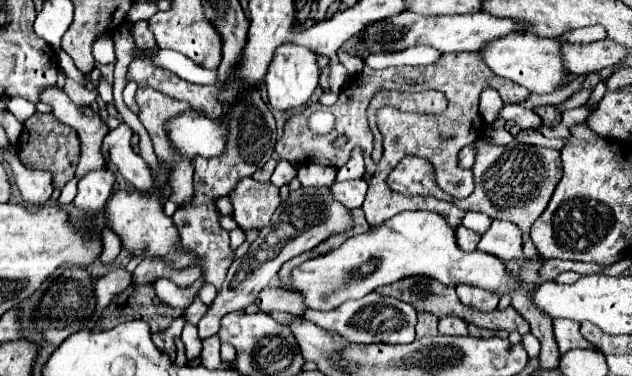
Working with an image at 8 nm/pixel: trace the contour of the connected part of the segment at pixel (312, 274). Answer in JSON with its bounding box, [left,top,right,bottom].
[281,211,519,311]

